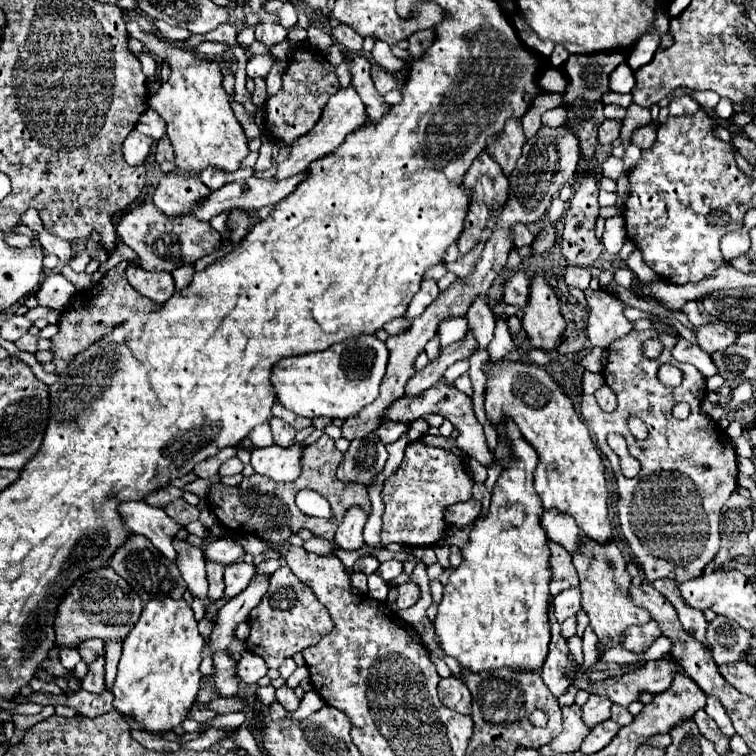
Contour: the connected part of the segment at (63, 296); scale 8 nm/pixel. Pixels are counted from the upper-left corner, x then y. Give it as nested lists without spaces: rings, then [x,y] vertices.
[[[50,274],[44,278],[40,290],[36,292],[36,298],[40,306],[64,310],[74,298],[74,294],[76,294],[76,288],[64,274]]]

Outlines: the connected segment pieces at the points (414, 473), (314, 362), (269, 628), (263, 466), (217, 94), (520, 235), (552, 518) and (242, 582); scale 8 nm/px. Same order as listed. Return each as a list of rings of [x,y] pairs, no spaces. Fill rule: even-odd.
[[[422,440],[410,442],[406,446],[406,456],[400,468],[386,478],[382,486],[382,544],[400,542],[406,546],[432,546],[438,544],[446,532],[448,524],[444,520],[444,510],[450,504],[470,500],[472,498],[472,478],[466,470],[462,458],[454,456],[448,450],[434,448],[424,444]]]
[[[360,336],[358,342],[340,342],[328,350],[280,360],[272,370],[272,386],[278,402],[298,416],[340,418],[356,416],[378,396],[378,386],[388,362],[386,344],[376,336]]]
[[[280,566],[274,574],[270,574],[270,584],[262,602],[250,612],[250,628],[252,630],[250,638],[246,640],[246,648],[262,656],[268,668],[278,668],[284,658],[302,652],[306,646],[316,644],[334,628],[334,624],[328,610],[318,602],[312,588],[300,582],[288,566]]]
[[[296,442],[288,448],[272,444],[252,452],[252,466],[256,474],[264,474],[276,482],[294,482],[302,472],[304,444]]]
[[[136,20],[128,22],[128,34],[138,38],[144,48],[158,58],[158,64],[170,66],[170,78],[154,96],[150,96],[148,106],[166,120],[166,132],[174,146],[178,168],[194,174],[208,166],[216,166],[226,172],[238,170],[240,160],[248,154],[248,140],[242,124],[230,108],[228,94],[222,90],[222,64],[208,60],[194,50],[172,46],[172,42],[160,34],[144,32]]]
[[[514,224],[510,228],[510,234],[512,234],[514,244],[532,244],[532,240],[534,240],[534,234],[530,234],[524,224]]]
[[[556,508],[544,510],[540,516],[540,526],[544,528],[546,536],[558,544],[562,544],[570,554],[576,550],[576,542],[584,536],[572,516],[558,512]]]
[[[234,562],[230,566],[226,566],[224,570],[224,582],[226,582],[226,596],[232,598],[236,594],[240,594],[252,580],[254,576],[254,566],[246,564],[246,562]]]

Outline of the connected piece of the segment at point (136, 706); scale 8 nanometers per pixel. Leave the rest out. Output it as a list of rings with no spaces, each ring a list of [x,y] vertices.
[[[156,598],[156,600],[146,602],[142,616],[138,618],[136,626],[122,642],[122,658],[120,658],[116,682],[112,688],[116,710],[136,718],[144,726],[144,730],[154,732],[154,734],[180,726],[182,720],[188,716],[188,710],[194,704],[196,694],[200,690],[202,674],[198,666],[202,662],[202,648],[204,648],[204,638],[200,636],[194,612],[184,598],[180,600]]]

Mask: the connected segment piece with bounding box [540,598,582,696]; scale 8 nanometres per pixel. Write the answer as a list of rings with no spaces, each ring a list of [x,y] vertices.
[[[550,598],[550,606],[548,606],[548,618],[550,618],[550,632],[552,632],[552,640],[550,640],[550,652],[546,656],[544,668],[540,670],[540,676],[544,680],[544,684],[548,686],[548,690],[554,696],[560,696],[566,692],[566,688],[570,686],[570,678],[568,674],[576,674],[582,672],[582,666],[574,664],[568,658],[568,644],[566,638],[560,634],[560,624],[552,612],[552,598]]]

